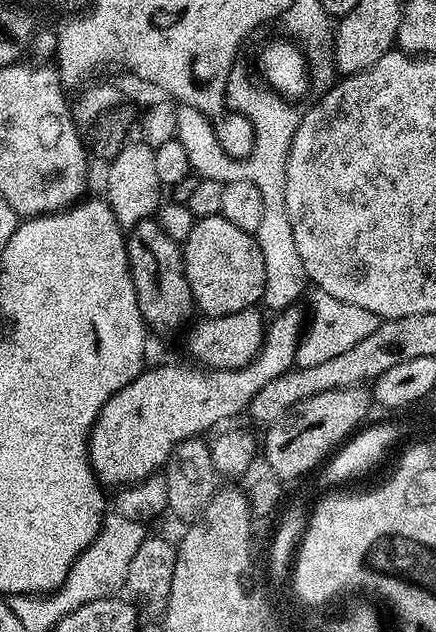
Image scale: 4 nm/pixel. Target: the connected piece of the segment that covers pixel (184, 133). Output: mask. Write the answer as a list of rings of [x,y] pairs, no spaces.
[[[241,69],[230,73],[226,86],[226,102],[229,110],[238,111],[252,123],[254,145],[252,153],[244,159],[233,159],[223,152],[218,139],[214,136],[213,122],[206,115],[191,107],[177,108],[176,136],[187,150],[191,170],[199,178],[216,180],[221,183],[247,181],[256,186],[263,198],[263,220],[254,232],[260,251],[264,255],[265,287],[262,294],[263,306],[277,313],[284,308],[295,306],[305,296],[309,279],[304,261],[297,252],[296,241],[293,240],[292,223],[288,218],[288,207],[285,202],[285,178],[288,173],[288,153],[291,151],[292,137],[299,127],[301,114],[294,109],[291,100],[283,98],[270,90],[261,82],[249,79]]]

